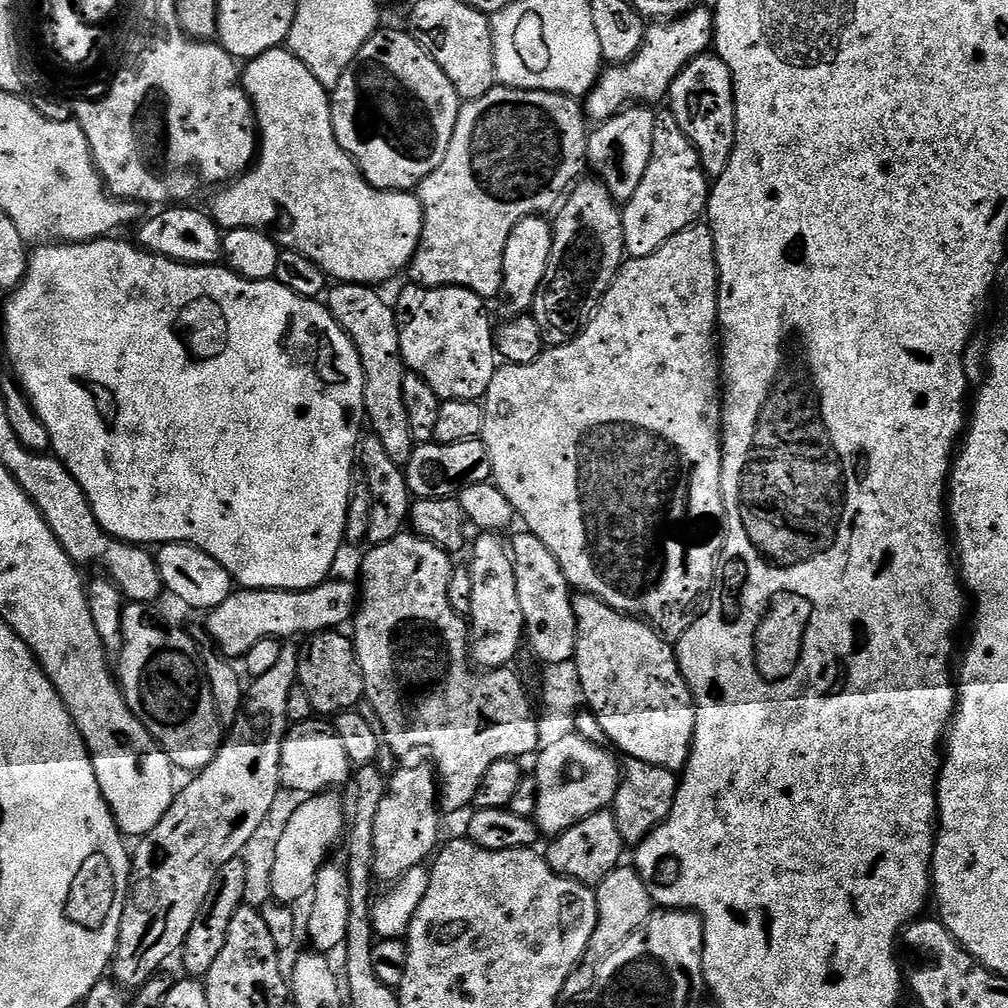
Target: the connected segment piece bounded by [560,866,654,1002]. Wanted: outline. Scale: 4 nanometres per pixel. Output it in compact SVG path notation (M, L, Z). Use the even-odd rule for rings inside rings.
M618 866L613 872L606 874L606 878L602 878L599 884L595 885L594 891L598 902L598 926L594 926L590 946L586 946L586 954L580 961L579 968L570 974L570 978L566 978L566 986L562 986L561 1001L575 1002L587 994L590 986L594 986L596 970L601 962L611 952L618 950L618 946L622 946L622 942L626 942L626 938L630 938L630 934L634 934L634 930L641 928L652 916L654 905L646 882L642 882L635 867L624 867Z

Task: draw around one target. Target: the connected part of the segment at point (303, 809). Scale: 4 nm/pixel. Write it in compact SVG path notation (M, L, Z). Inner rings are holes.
M316 794L295 811L279 839L277 861L274 862L272 900L292 904L295 900L311 897L316 875L329 863L328 855L336 843L341 843L346 832L344 804L336 794Z

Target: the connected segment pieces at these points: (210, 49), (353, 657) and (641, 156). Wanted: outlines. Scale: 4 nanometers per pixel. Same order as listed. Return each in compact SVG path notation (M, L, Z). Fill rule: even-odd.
M181 35L179 39L180 42L160 42L160 56L152 56L152 52L148 52L148 56L144 56L144 60L140 60L140 64L136 64L136 80L120 80L120 84L116 84L116 88L108 84L106 90L112 93L112 96L116 96L116 100L107 100L104 95L101 95L96 100L80 100L74 104L74 119L82 126L86 138L90 142L92 157L104 180L104 187L117 200L135 200L144 206L147 204L180 206L185 202L195 201L192 199L202 195L207 188L216 190L235 180L237 176L252 167L258 155L256 113L252 111L252 103L248 101L248 95L244 93L242 72L238 67L236 57L231 56L219 42L192 40L185 35ZM144 64L148 64L148 68L152 68L152 64L156 64L156 68L152 68L152 72L148 72L148 68L144 68Z
M329 630L315 633L305 644L301 649L297 683L310 698L313 711L334 716L338 712L355 709L365 697L355 643L341 631Z
M629 106L608 120L597 123L588 134L587 167L593 168L595 179L601 180L606 190L617 200L634 198L634 190L642 183L650 154L654 154L654 122L657 113L648 106Z

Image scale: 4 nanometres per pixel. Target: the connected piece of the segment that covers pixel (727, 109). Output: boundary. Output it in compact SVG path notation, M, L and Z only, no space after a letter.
M715 54L695 56L678 78L674 78L666 104L678 126L682 126L682 134L686 134L694 150L698 150L704 173L710 178L721 176L726 166L730 166L730 154L734 154L736 141L736 91L726 62Z

